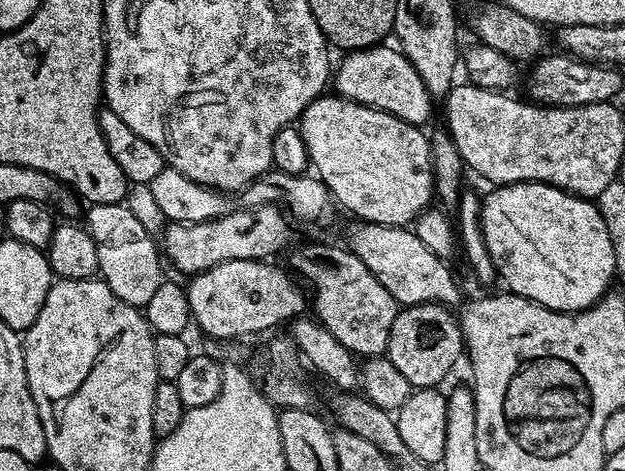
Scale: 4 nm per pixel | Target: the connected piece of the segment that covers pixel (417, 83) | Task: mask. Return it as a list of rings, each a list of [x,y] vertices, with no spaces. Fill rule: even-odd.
[[[373,46],[349,51],[345,55],[348,57],[334,68],[335,95],[343,96],[345,100],[352,100],[356,104],[389,112],[417,126],[427,125],[427,120],[432,116],[434,98],[428,93],[422,78],[418,78],[418,70],[414,70],[404,53],[395,47],[384,47]]]

